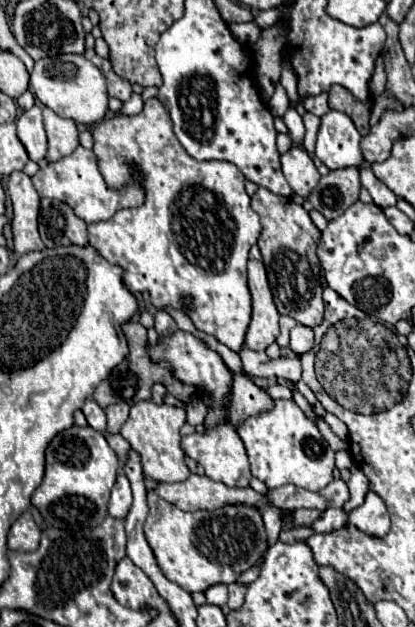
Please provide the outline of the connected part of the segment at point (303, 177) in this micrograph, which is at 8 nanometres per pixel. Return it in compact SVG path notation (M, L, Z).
M295 145L285 155L281 155L281 167L289 187L299 197L309 197L313 187L319 183L321 175L303 147Z

